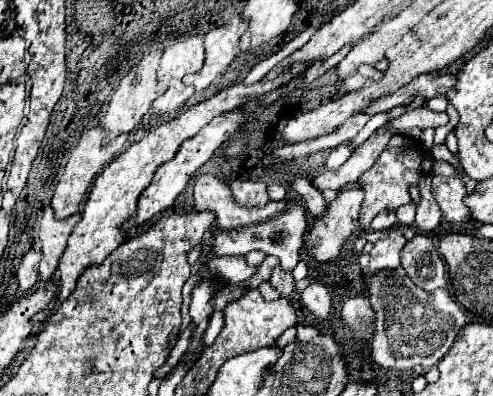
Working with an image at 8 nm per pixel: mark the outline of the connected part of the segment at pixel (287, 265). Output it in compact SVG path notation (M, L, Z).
M289 203L287 209L283 213L279 213L279 217L271 219L271 221L263 221L259 225L249 225L243 229L231 229L231 231L217 231L213 235L213 253L215 255L247 255L249 251L257 249L263 251L265 255L273 255L279 257L279 263L283 269L295 269L295 265L299 263L299 249L303 247L303 233L307 229L307 211L303 205L297 203Z

